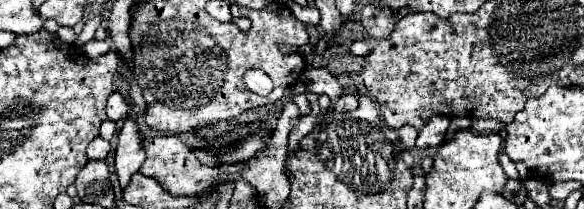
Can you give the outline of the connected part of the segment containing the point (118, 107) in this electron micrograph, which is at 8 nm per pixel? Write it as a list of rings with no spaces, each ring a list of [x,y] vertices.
[[[113,93],[107,101],[107,119],[119,121],[129,113],[129,109],[131,109],[129,101],[121,93]]]

